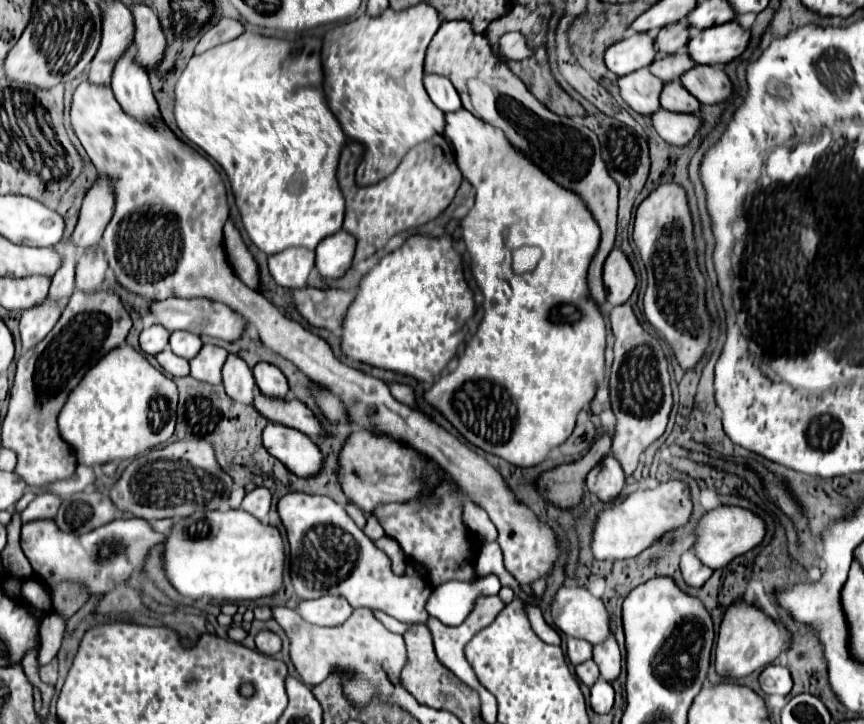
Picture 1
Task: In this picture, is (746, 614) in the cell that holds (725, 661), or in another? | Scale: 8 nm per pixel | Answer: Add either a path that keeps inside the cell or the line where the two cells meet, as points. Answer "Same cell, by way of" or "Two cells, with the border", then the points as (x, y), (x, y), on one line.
Same cell, by way of (740, 639)

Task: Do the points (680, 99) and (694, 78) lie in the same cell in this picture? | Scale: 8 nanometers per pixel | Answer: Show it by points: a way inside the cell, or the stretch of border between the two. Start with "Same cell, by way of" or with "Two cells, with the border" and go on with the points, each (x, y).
Two cells, with the border (679, 81), (682, 83), (682, 86), (694, 98), (696, 98), (698, 102), (700, 102), (701, 105)

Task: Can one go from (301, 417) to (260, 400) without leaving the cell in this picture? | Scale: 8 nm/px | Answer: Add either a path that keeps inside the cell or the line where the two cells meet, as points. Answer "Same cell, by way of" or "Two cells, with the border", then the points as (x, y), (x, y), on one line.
Same cell, by way of (282, 412)

